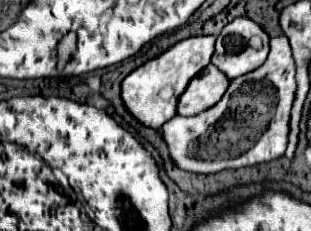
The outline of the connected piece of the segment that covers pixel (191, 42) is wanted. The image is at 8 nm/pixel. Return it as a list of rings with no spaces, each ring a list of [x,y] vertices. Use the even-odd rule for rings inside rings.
[[[198,35],[178,41],[174,47],[164,51],[162,55],[150,59],[148,63],[134,69],[124,81],[122,81],[122,99],[128,111],[146,127],[160,129],[166,121],[176,117],[178,113],[178,101],[180,95],[186,91],[188,83],[210,65],[210,59],[214,55],[214,35]]]

